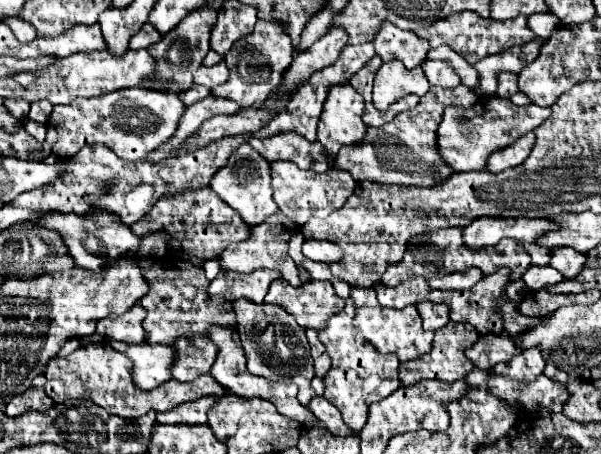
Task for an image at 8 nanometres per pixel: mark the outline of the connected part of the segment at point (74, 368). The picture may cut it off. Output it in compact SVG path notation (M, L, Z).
M88 343L76 349L70 357L68 363L64 357L54 357L48 361L44 367L46 375L46 385L44 391L54 403L64 403L66 399L88 399L106 409L110 415L118 415L122 419L138 419L146 415L148 411L170 411L178 407L180 403L194 401L204 395L222 395L222 385L214 381L210 375L196 377L190 383L180 383L176 379L170 379L166 385L160 385L158 389L152 391L142 391L134 381L132 381L132 365L128 365L128 357L112 349L108 343Z

